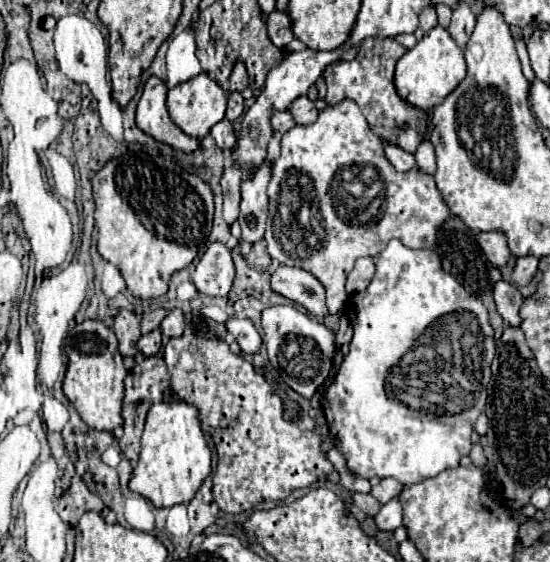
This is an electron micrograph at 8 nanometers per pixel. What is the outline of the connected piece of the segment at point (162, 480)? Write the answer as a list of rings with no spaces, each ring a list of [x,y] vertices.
[[[186,402],[152,404],[142,434],[142,452],[138,466],[132,472],[128,488],[148,498],[156,508],[188,504],[198,492],[204,478],[210,474],[212,452],[202,432],[198,410]]]

